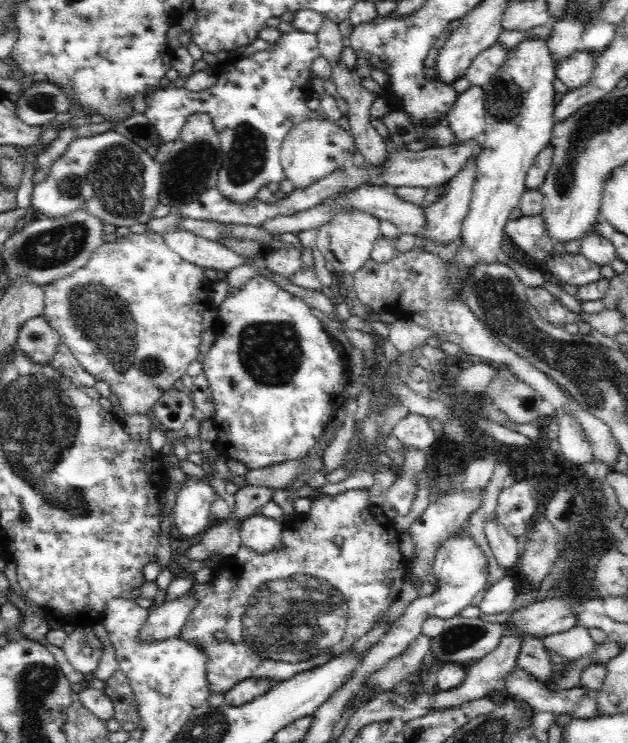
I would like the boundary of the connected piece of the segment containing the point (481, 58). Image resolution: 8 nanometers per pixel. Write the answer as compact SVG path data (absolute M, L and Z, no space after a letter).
M499 43L483 50L470 62L470 66L464 72L465 77L472 86L484 86L488 80L494 77L500 64L504 62L507 50Z

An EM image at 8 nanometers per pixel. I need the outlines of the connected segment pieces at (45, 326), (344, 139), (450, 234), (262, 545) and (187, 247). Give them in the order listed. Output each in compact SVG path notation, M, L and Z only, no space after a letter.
M43 314L28 318L18 332L17 346L22 352L38 364L48 362L60 343L58 333L49 325Z
M308 120L290 129L282 142L280 161L285 179L292 183L294 190L306 190L308 186L320 182L322 178L351 162L354 152L356 148L353 136L339 128L334 121Z
M473 155L446 183L445 192L425 210L426 239L448 244L462 234L462 225L468 211L476 184L478 155Z
M262 513L252 514L239 525L241 542L258 554L282 548L280 534L283 525L278 518L267 517Z
M179 226L164 231L161 236L165 244L184 260L202 268L215 269L220 274L240 264L255 263L235 254L219 242L204 239Z

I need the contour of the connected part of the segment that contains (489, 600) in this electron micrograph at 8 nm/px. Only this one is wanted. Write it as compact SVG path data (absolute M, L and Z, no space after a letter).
M502 577L496 583L487 588L484 599L480 602L479 608L484 615L495 615L506 612L513 607L513 602L518 596L516 584L510 577Z

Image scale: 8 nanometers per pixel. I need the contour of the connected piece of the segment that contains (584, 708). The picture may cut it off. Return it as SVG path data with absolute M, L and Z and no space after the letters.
M516 670L505 678L505 689L511 696L525 700L536 713L570 715L572 722L606 716L604 712L599 711L594 694L582 685L568 690L552 691L540 683L534 675Z

